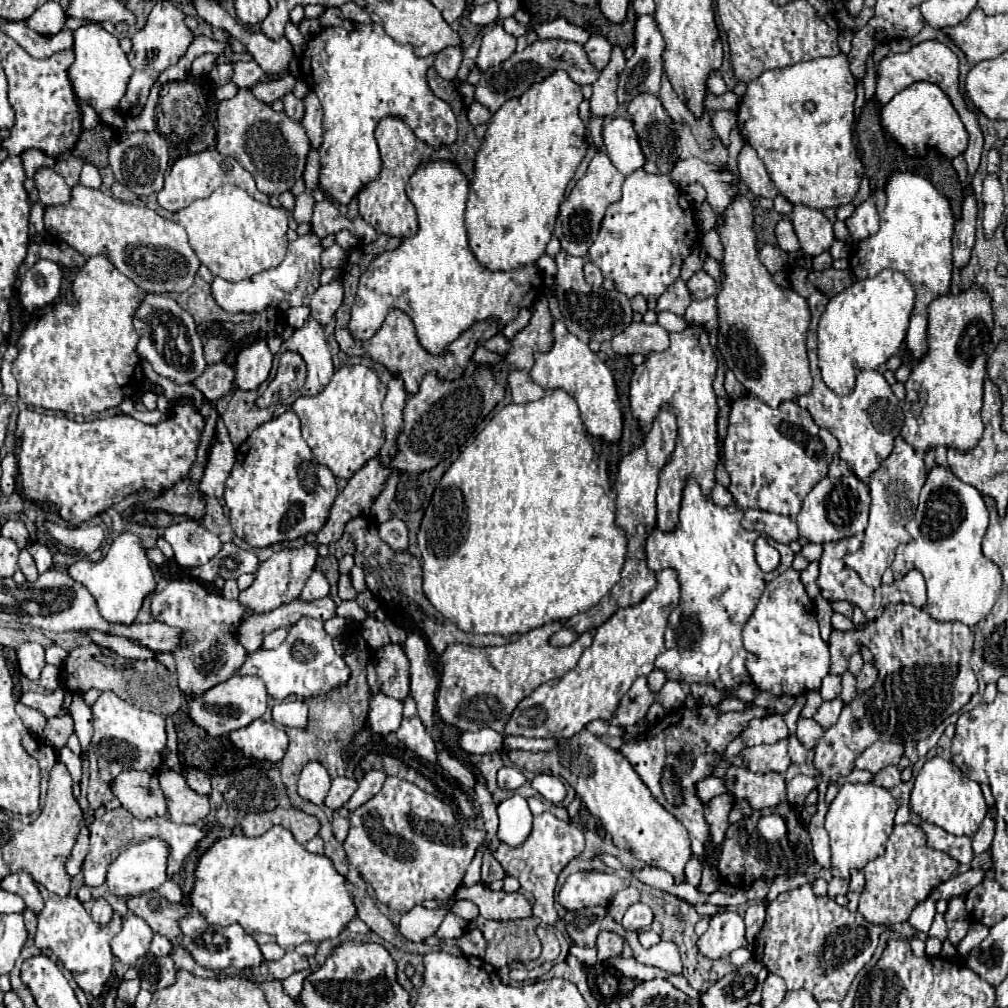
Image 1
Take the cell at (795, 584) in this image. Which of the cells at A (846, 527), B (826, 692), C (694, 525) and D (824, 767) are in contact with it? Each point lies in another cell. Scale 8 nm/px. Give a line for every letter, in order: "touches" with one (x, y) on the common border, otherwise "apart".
A: apart
B: touches (822, 679)
C: touches (754, 609)
D: touches (829, 657)

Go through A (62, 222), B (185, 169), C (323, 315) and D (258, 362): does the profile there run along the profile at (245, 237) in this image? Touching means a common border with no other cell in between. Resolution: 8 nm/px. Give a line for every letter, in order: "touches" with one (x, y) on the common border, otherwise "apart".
A: touches (188, 240)
B: touches (219, 186)
C: apart
D: apart

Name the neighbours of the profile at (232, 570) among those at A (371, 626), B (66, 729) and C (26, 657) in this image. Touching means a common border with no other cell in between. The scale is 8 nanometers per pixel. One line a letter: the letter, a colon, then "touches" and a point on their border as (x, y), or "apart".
A: apart
B: apart
C: apart

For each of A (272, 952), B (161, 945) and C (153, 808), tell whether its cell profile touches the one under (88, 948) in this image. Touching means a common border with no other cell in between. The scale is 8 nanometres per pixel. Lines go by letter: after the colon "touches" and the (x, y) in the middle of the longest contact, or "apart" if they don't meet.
A: apart
B: apart
C: apart

